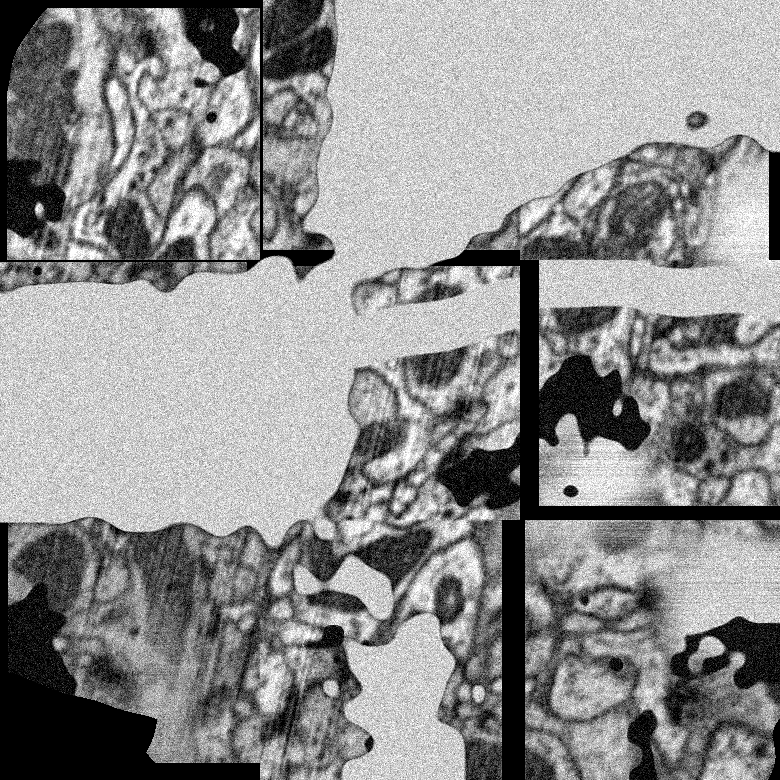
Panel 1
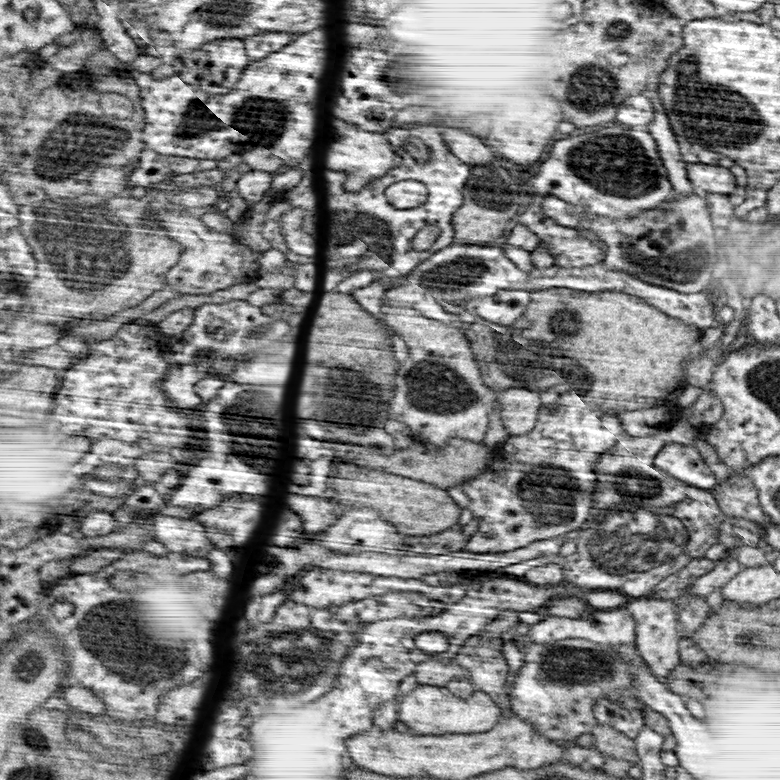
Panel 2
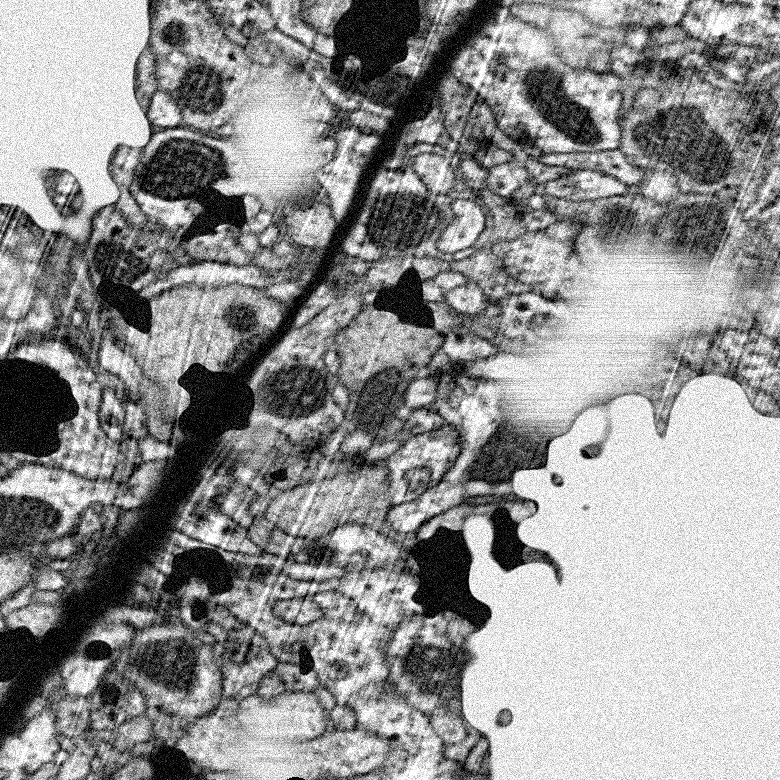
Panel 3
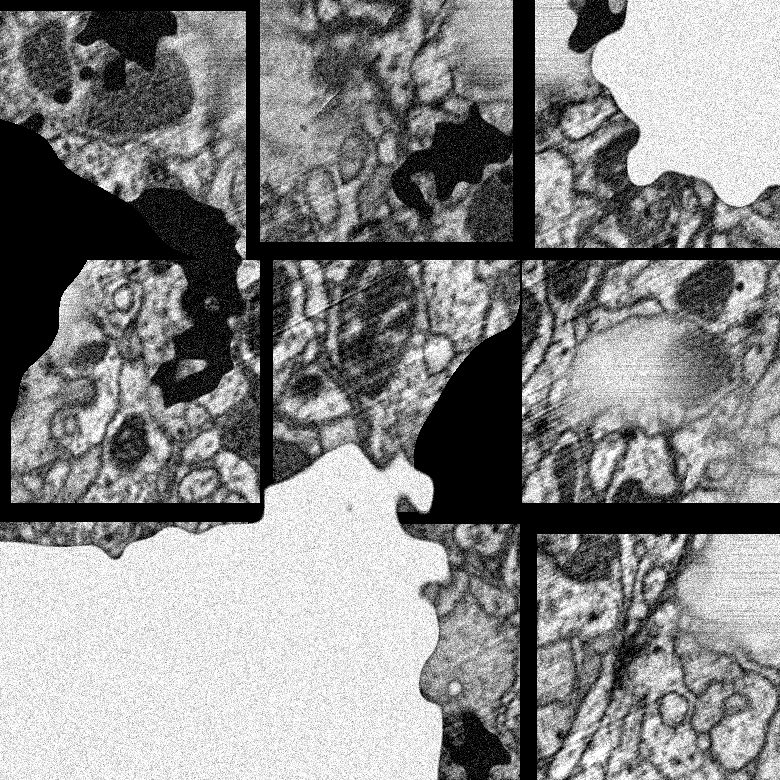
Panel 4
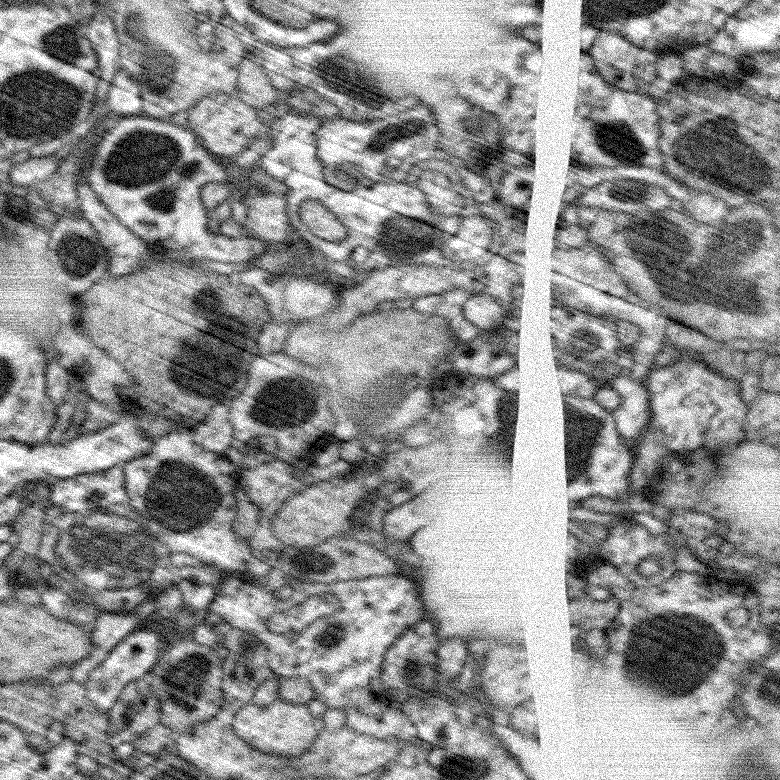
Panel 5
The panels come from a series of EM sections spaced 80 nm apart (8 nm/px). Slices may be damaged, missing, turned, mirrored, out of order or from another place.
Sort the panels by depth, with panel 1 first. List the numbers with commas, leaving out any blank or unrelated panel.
1, 5, 3, 2, 4

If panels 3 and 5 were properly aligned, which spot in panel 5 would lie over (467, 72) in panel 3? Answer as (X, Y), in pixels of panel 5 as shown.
(470, 87)

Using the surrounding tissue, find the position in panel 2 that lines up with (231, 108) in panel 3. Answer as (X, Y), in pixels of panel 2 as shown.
(559, 105)

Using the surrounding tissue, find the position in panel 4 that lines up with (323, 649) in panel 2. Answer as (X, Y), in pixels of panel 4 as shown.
(378, 265)

